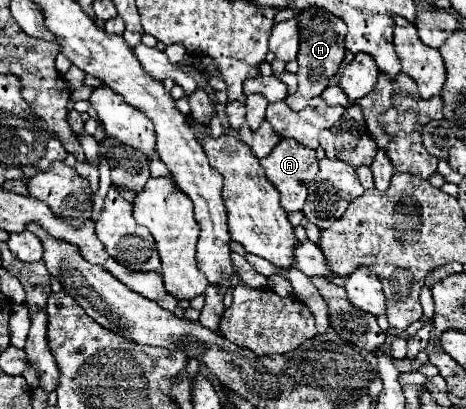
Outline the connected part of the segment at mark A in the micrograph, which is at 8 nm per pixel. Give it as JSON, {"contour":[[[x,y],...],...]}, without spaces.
{"contour":[[[282,138],[276,148],[260,160],[260,166],[266,172],[266,178],[276,186],[276,190],[280,192],[280,204],[286,212],[296,212],[304,206],[306,194],[308,194],[308,184],[314,180],[314,176],[318,174],[318,160],[316,160],[316,152],[298,144],[294,138]]]}

